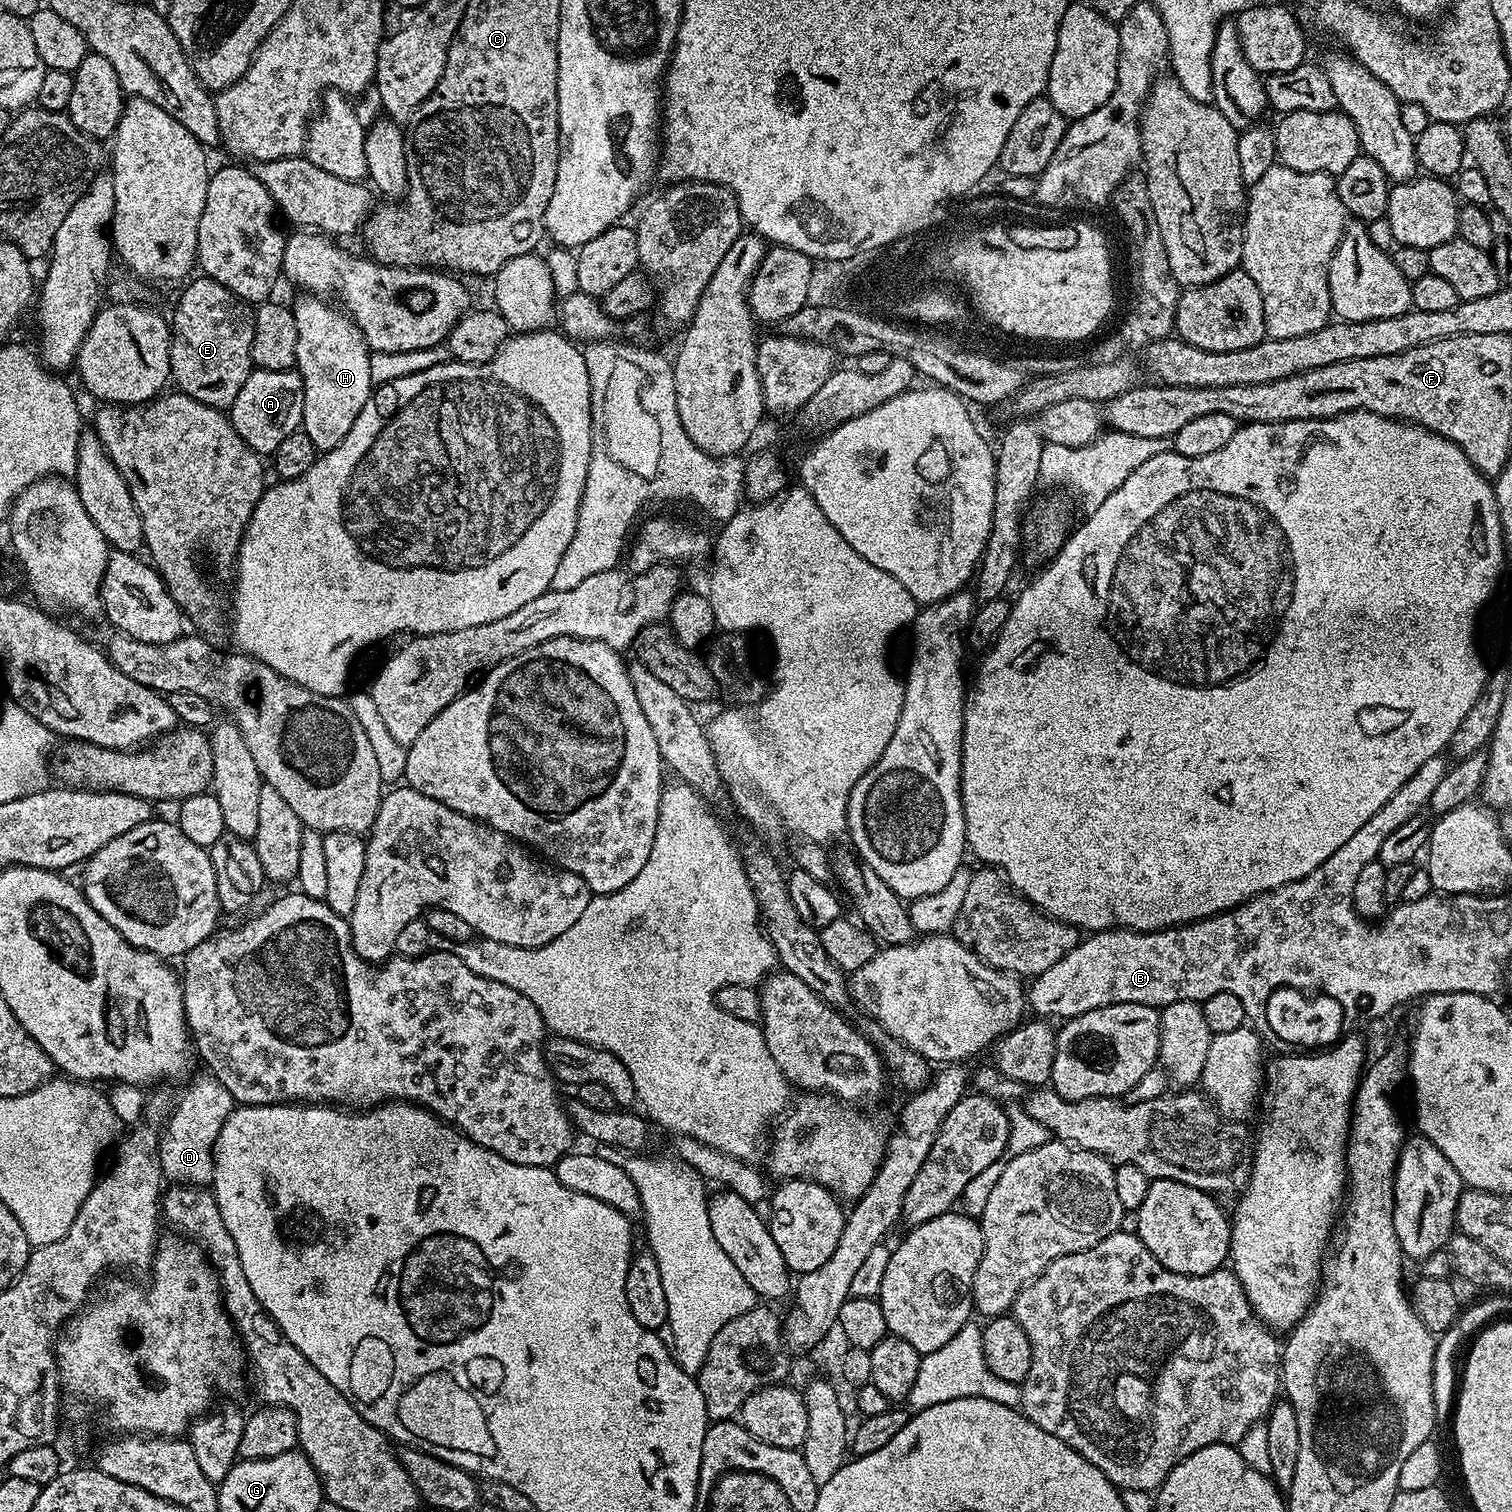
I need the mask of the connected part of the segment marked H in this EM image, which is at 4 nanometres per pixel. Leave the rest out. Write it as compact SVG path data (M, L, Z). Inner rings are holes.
M311 294L301 295L301 300L294 304L292 313L298 326L298 354L295 371L304 379L304 423L302 430L314 442L317 453L329 452L350 434L354 418L366 406L373 394L374 383L370 376L370 349L362 334L352 323L352 317L339 307L331 308L327 299Z

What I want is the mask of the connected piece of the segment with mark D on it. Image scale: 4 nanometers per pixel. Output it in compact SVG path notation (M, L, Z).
M201 1072L196 1075L181 1100L173 1107L157 1141L157 1161L161 1175L180 1186L202 1188L213 1178L213 1154L222 1126L234 1111L236 1103L226 1086L215 1075Z

